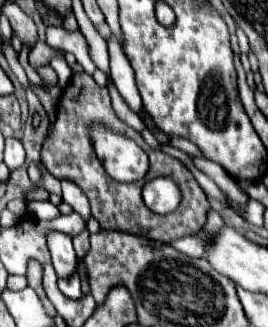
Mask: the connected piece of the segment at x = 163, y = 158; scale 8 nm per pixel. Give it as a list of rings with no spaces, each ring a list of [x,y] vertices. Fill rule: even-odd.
[[[77,73],[71,77],[69,85],[65,87],[65,91],[57,103],[57,121],[55,121],[53,135],[43,143],[41,157],[43,157],[45,169],[49,173],[53,173],[57,179],[67,179],[67,177],[73,179],[85,191],[85,195],[89,197],[89,203],[91,203],[91,215],[99,221],[99,225],[103,229],[133,231],[137,235],[143,235],[143,237],[147,237],[151,241],[159,241],[159,243],[171,243],[179,237],[195,235],[205,223],[209,201],[207,201],[203,189],[199,187],[199,183],[195,181],[195,177],[191,175],[191,171],[179,159],[175,159],[163,151],[151,149],[139,133],[125,133],[137,145],[141,145],[145,149],[145,153],[149,155],[149,171],[143,179],[133,181],[133,183],[115,181],[113,177],[109,177],[105,173],[99,157],[95,155],[91,135],[89,135],[91,123],[111,123],[111,129],[113,129],[113,123],[123,123],[123,121],[115,115],[115,111],[111,107],[107,87],[99,87],[93,81],[93,77],[87,73]],[[153,177],[171,177],[171,179],[175,179],[177,187],[181,189],[181,203],[169,215],[157,215],[157,213],[149,211],[147,205],[143,203],[141,187],[143,187],[143,183],[147,183]]]

